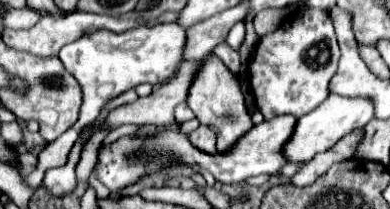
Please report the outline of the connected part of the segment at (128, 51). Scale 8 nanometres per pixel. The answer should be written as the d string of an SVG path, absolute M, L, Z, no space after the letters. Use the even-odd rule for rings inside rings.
M162 23L162 25L154 25L154 27L136 27L136 29L130 29L124 33L96 29L92 33L82 35L80 39L64 45L60 49L58 57L64 63L66 71L78 79L82 93L84 93L80 119L62 137L58 137L54 143L48 143L38 153L38 165L28 177L24 177L24 181L32 187L38 187L48 169L66 165L68 153L70 153L72 145L76 143L78 133L82 131L84 125L92 123L102 113L102 109L108 101L116 99L118 95L122 95L128 89L134 89L140 83L156 85L156 83L168 81L178 69L178 63L182 59L184 41L186 41L186 31L182 27L178 27L176 23ZM70 45L78 45L78 47L70 53Z

